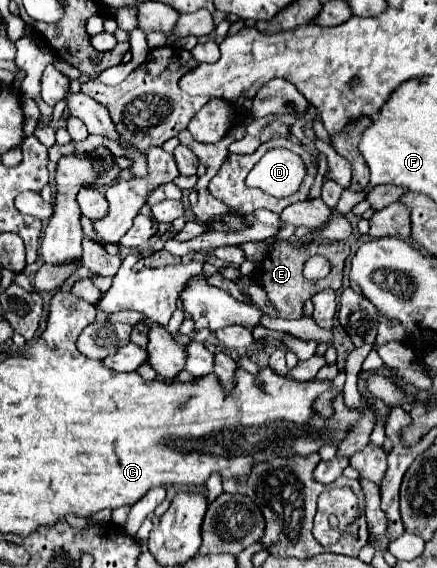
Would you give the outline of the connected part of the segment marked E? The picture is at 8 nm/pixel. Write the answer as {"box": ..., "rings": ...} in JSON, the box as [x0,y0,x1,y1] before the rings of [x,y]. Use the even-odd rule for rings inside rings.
{"box":[252,242,350,318],"rings":[[[276,242],[274,248],[266,254],[264,262],[254,270],[252,274],[252,280],[266,292],[270,304],[276,308],[276,314],[278,318],[300,318],[304,314],[304,302],[310,300],[316,292],[320,290],[326,290],[326,288],[332,288],[332,290],[338,290],[342,286],[342,268],[344,268],[344,262],[350,254],[350,246],[346,242],[310,242],[310,244],[302,244],[302,246],[294,246],[292,242]],[[314,254],[320,254],[324,256],[332,270],[330,274],[324,278],[324,280],[308,280],[304,278],[302,270],[304,270],[304,264],[310,256]]]}

